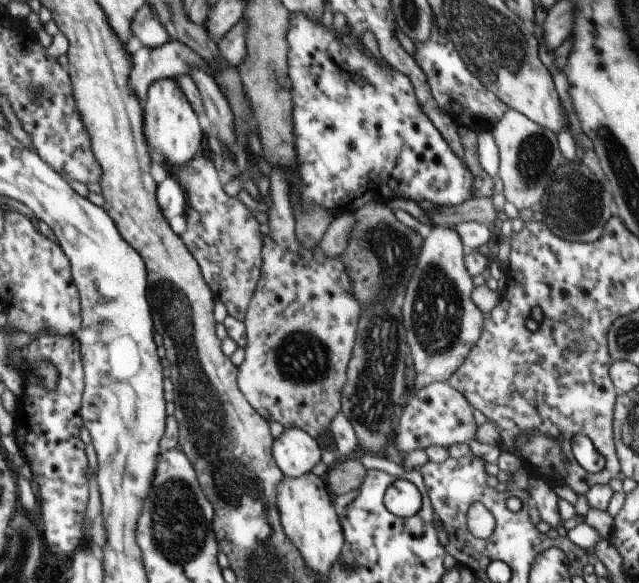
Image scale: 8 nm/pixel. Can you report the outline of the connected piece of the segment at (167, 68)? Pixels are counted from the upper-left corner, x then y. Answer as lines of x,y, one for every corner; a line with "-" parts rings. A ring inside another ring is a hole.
171,37
165,44
155,48
149,48
143,44
134,46
131,52
132,72
129,78
129,87
138,97
139,102
145,102
148,86
156,80
165,77
180,77
181,75
189,75
195,68
207,73
210,77
215,77
218,70
212,67
199,53
189,48
185,43

